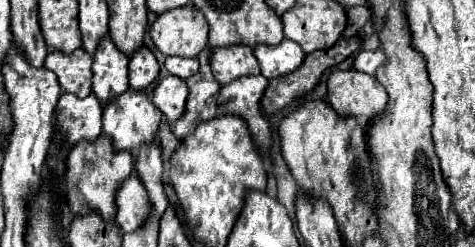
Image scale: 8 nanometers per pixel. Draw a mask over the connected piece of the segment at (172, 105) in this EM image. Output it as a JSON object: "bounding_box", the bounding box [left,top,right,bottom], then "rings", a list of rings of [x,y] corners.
{"bounding_box":[152,75,188,123],"rings":[[[168,75],[156,85],[152,103],[168,117],[170,123],[174,123],[180,119],[180,115],[186,113],[186,99],[188,99],[186,81],[180,77]]]}

